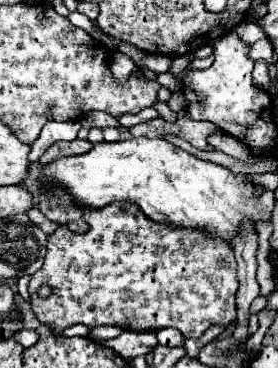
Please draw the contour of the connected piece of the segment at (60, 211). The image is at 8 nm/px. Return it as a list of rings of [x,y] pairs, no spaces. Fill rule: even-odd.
[[[56,185],[52,191],[40,195],[38,209],[60,227],[48,237],[48,253],[38,271],[38,289],[48,285],[52,287],[52,293],[42,299],[38,291],[30,291],[32,311],[38,321],[48,325],[56,335],[66,327],[82,323],[88,329],[98,325],[118,325],[128,331],[158,331],[174,327],[184,337],[198,339],[208,327],[228,327],[236,319],[238,279],[234,251],[228,243],[208,239],[206,235],[198,235],[198,231],[182,231],[182,227],[158,227],[158,223],[150,223],[142,213],[122,209],[120,203],[110,203],[102,209],[82,207]],[[80,217],[90,225],[86,235],[70,233],[66,227],[70,221]]]

